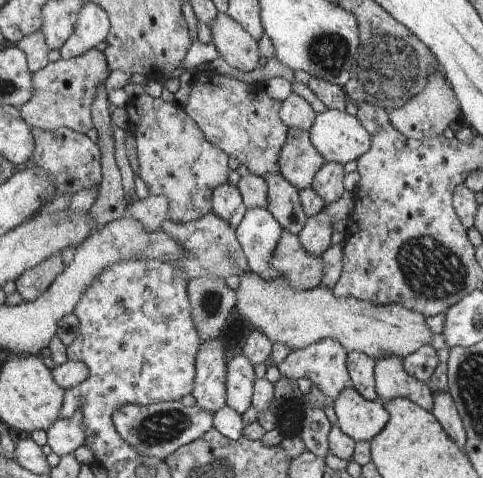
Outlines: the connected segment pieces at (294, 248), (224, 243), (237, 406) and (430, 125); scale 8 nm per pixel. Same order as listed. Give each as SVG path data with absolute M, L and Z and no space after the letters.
M284 229L281 242L274 252L273 266L297 290L308 290L320 285L324 275L322 258L306 252L299 236Z
M212 210L208 215L192 222L174 222L167 218L162 222L161 229L176 242L180 242L182 248L190 250L186 260L174 261L178 268L185 270L188 280L202 276L222 276L226 279L232 274L241 275L249 270L245 254L236 238L235 229L222 218L218 218Z
M242 355L235 356L229 364L229 406L238 414L244 414L252 402L254 370L252 361Z
M439 68L434 74L428 76L428 81L422 92L418 92L408 103L389 113L392 126L402 132L406 138L429 139L433 136L440 136L452 122L457 122L460 116L460 104L445 74Z

